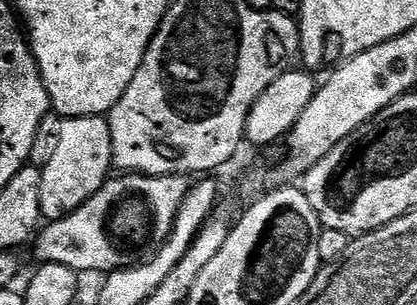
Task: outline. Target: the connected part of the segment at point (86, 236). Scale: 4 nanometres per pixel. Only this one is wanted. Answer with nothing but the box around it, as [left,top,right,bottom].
[33,172,187,276]

